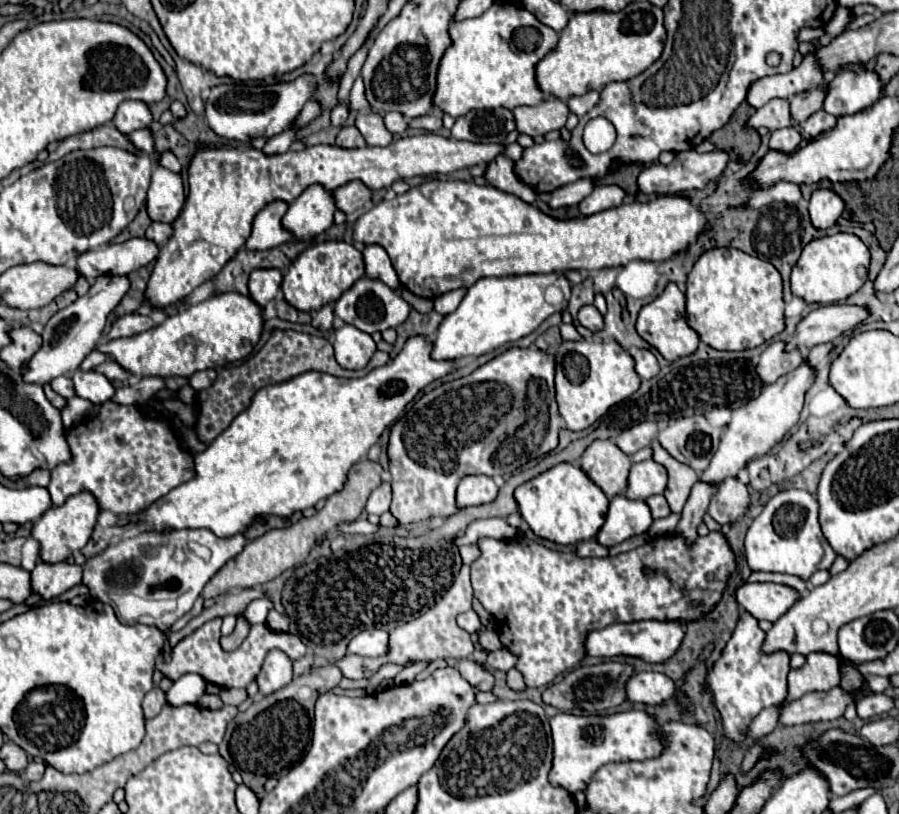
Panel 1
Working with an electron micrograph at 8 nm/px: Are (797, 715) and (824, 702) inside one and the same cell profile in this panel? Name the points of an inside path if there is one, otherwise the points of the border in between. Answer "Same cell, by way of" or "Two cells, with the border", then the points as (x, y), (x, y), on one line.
Same cell, by way of (813, 712)

